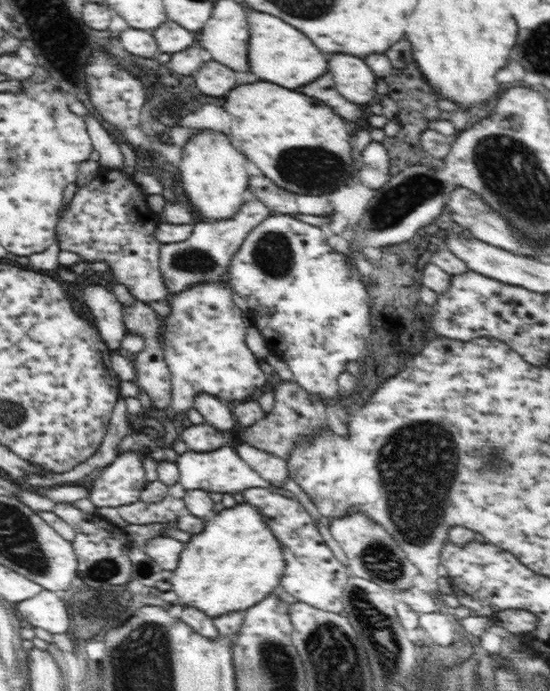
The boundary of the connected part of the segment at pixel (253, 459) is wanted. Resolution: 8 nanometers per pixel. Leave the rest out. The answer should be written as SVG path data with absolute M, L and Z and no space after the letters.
M244 441L237 444L235 451L272 486L283 488L285 480L289 478L286 460L274 453L254 448Z

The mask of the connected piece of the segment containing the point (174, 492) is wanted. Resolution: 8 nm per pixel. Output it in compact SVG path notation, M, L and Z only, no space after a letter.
M179 483L169 486L169 493L157 503L146 503L138 499L134 504L117 507L119 515L129 524L144 525L172 523L186 513L184 495L187 490Z

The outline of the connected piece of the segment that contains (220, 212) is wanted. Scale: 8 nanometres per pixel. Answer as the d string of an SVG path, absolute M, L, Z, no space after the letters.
M200 129L194 131L184 146L180 160L183 194L188 197L188 207L195 216L206 216L212 220L231 220L245 204L248 174L244 170L246 158L236 152L230 140L221 132Z

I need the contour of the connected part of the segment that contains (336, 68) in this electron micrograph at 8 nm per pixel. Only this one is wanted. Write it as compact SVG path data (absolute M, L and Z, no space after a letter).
M332 54L328 60L336 90L354 104L377 101L377 76L365 60L350 54Z

